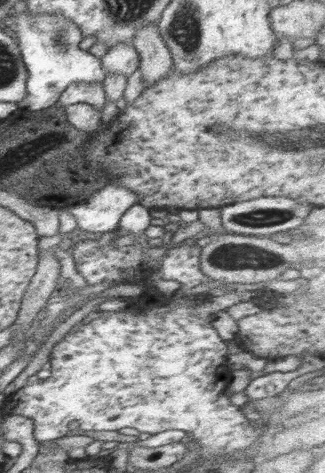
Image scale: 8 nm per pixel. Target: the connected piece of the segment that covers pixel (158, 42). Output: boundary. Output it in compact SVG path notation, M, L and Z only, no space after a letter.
M152 21L137 31L133 38L133 49L139 55L139 71L145 89L159 81L161 77L165 77L173 66L171 49L167 48L159 34L158 21Z

